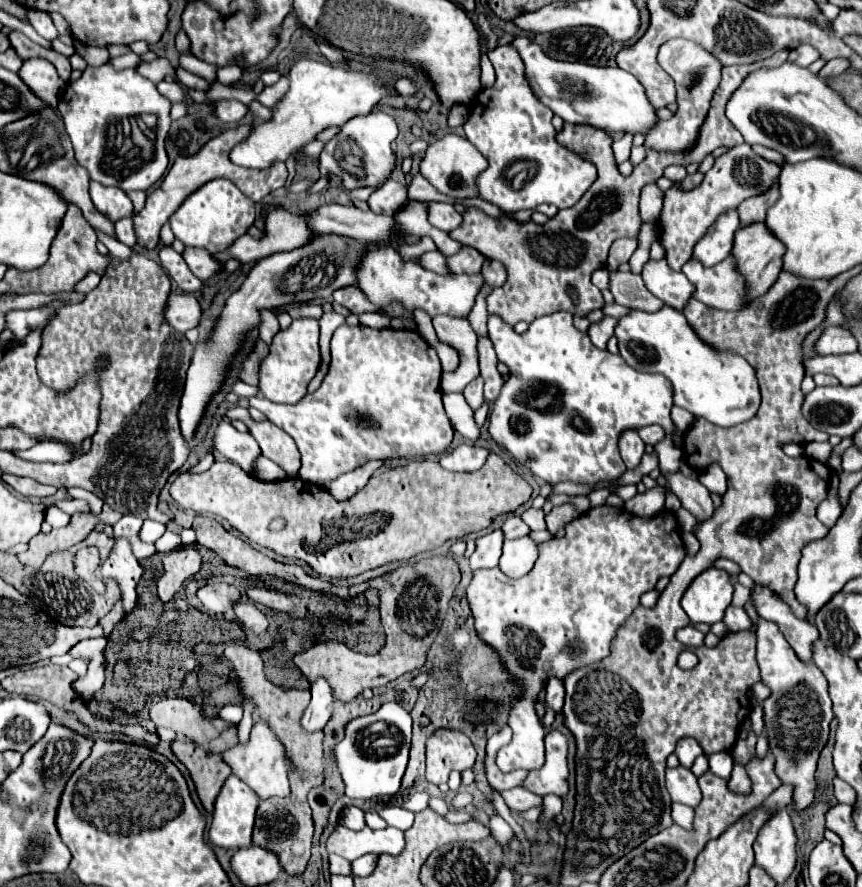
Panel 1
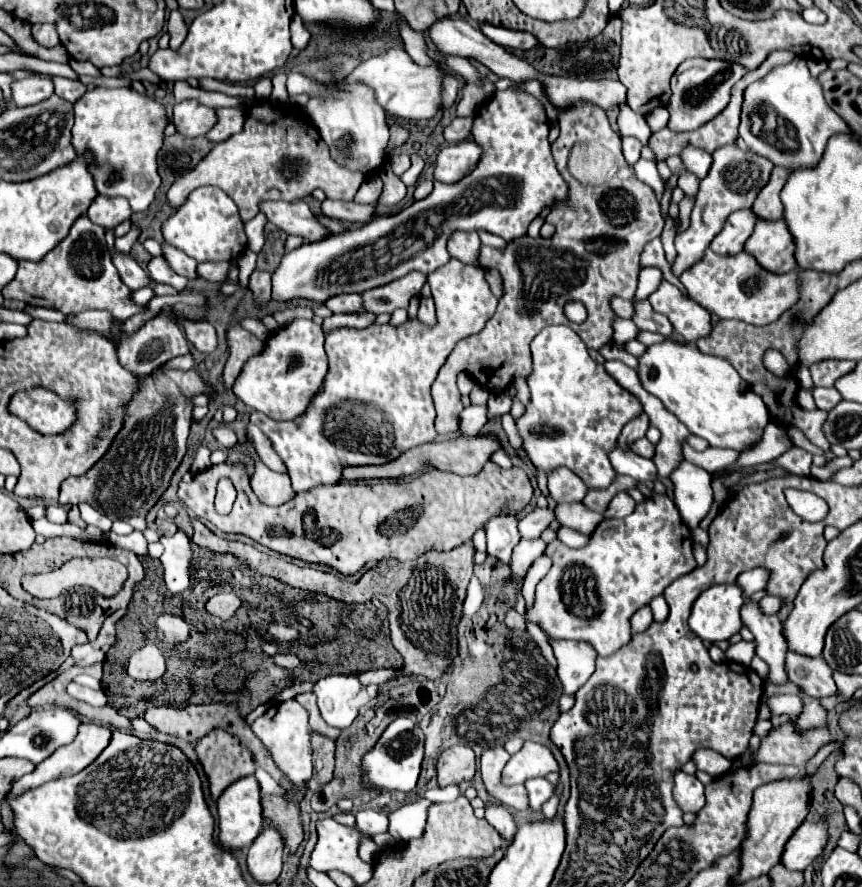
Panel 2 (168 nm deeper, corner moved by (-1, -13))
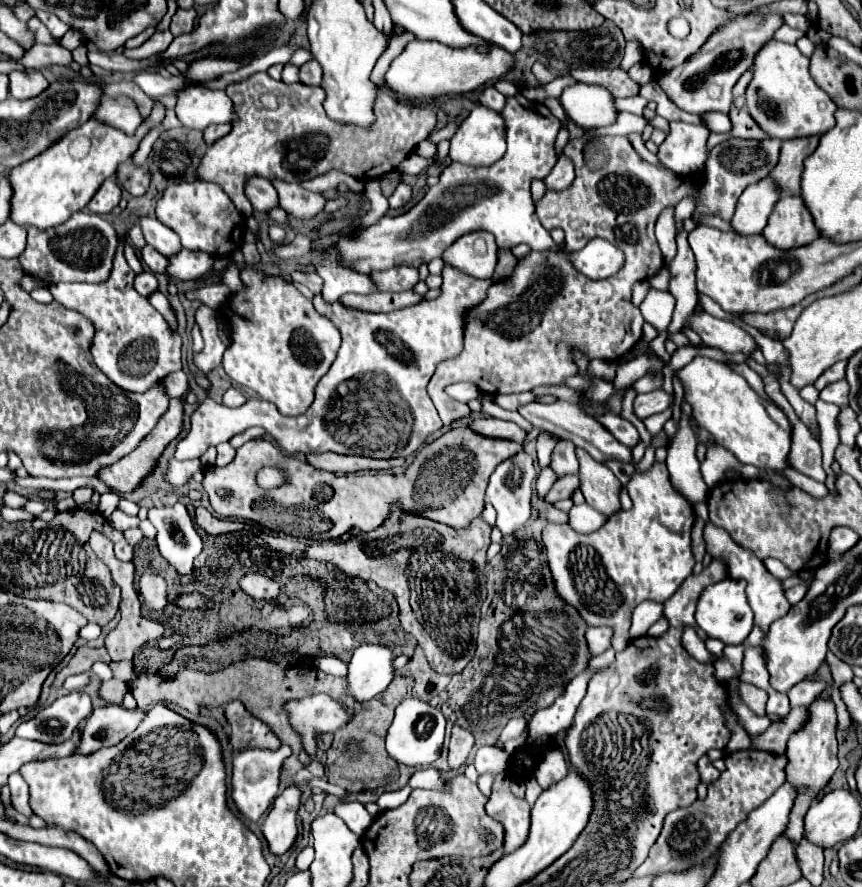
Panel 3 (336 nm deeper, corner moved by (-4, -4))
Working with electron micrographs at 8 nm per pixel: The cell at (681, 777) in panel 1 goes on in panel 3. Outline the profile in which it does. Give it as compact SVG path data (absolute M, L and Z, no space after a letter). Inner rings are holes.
M702 757L698 761L698 773L700 773L700 781L704 785L710 785L710 783L714 783L720 777L720 771L708 761L708 757Z

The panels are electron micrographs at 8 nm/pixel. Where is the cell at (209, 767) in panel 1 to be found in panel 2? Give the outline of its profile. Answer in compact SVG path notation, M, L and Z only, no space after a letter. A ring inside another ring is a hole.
M223 728L211 730L197 742L195 750L207 772L213 798L219 798L229 782L255 774L257 766L253 754L249 754L249 750Z

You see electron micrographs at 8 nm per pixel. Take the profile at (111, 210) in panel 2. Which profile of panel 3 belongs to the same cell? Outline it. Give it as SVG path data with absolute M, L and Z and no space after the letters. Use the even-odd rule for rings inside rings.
M110 177L102 183L102 187L96 191L96 195L92 197L92 201L88 203L88 209L92 213L98 213L98 215L104 215L104 213L110 213L114 207L118 207L122 199L122 189L116 185L116 179Z

